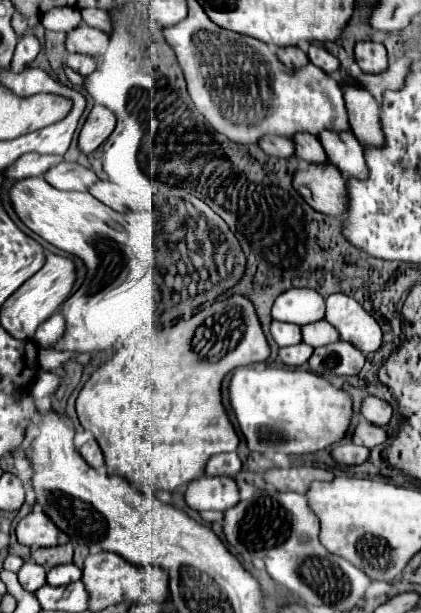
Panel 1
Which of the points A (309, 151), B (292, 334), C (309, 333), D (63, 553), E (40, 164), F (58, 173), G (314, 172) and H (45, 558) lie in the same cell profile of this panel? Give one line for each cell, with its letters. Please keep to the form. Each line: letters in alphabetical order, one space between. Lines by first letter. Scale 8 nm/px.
A
B
C
D H
E
F
G

